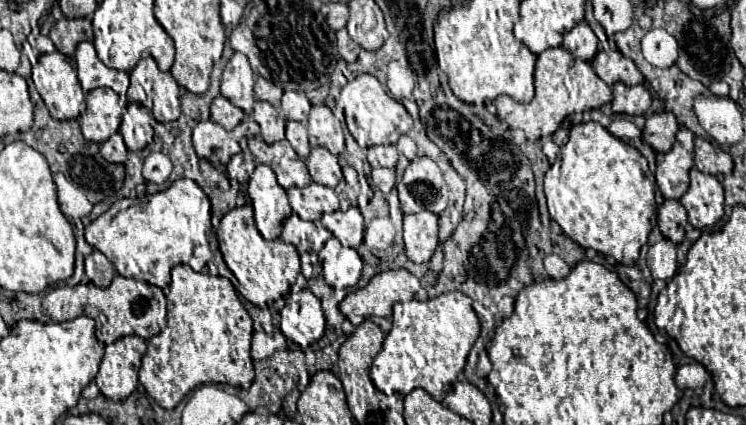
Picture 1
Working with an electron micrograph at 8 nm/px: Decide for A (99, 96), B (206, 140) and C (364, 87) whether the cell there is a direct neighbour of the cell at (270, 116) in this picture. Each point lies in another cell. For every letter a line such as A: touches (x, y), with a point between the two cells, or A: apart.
A: apart
B: touches (257, 124)
C: apart

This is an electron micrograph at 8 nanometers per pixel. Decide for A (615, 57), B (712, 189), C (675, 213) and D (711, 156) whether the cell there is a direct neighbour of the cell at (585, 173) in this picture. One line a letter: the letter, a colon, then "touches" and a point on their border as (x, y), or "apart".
A: apart
B: apart
C: touches (656, 215)
D: apart

